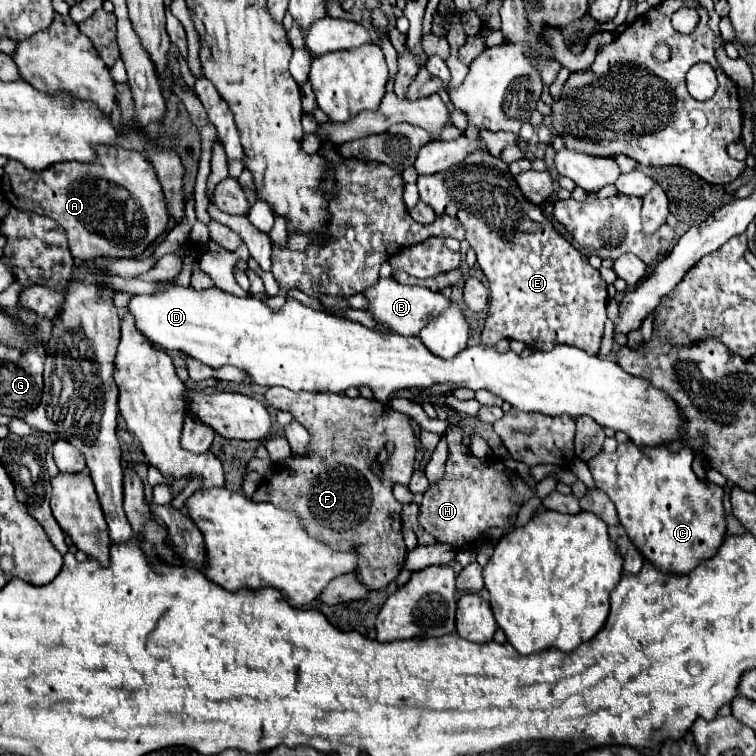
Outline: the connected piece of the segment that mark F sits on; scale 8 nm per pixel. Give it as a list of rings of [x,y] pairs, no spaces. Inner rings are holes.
[[[271,386],[265,392],[265,402],[277,410],[287,410],[311,432],[307,456],[291,456],[285,462],[273,464],[273,476],[263,480],[253,494],[257,502],[271,502],[283,510],[295,510],[313,538],[333,546],[349,548],[361,554],[357,578],[371,590],[385,588],[403,568],[407,546],[401,536],[401,504],[393,492],[379,492],[379,482],[393,488],[393,484],[409,484],[415,464],[417,436],[411,428],[411,418],[381,406],[377,400],[347,398],[333,392],[293,392],[283,386]],[[387,442],[395,444],[383,474],[371,470],[377,452]]]

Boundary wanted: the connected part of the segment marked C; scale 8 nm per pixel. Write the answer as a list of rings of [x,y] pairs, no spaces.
[[[627,440],[617,446],[615,452],[601,452],[587,462],[595,484],[609,494],[613,500],[619,522],[627,530],[633,544],[641,554],[653,562],[663,572],[689,572],[697,562],[711,558],[723,542],[725,536],[725,510],[723,510],[723,490],[713,482],[703,482],[691,470],[693,450],[681,448],[679,452],[669,450],[667,446],[637,446]]]

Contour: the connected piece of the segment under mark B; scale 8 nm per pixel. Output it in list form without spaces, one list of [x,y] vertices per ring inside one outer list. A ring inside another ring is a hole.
[[[381,278],[375,286],[369,286],[363,294],[369,302],[369,306],[365,310],[375,318],[375,322],[401,336],[417,336],[419,330],[431,318],[435,318],[441,310],[445,310],[445,306],[449,306],[449,298],[445,298],[441,292],[433,292],[425,286],[399,284],[393,278]]]

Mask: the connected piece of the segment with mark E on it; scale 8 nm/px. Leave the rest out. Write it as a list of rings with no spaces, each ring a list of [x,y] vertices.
[[[475,152],[469,158],[465,158],[461,164],[457,164],[457,166],[453,166],[449,170],[443,170],[443,172],[437,172],[437,174],[429,174],[429,176],[419,176],[417,178],[417,188],[419,188],[421,200],[425,204],[429,204],[435,210],[435,214],[449,214],[449,216],[457,218],[463,224],[463,228],[465,228],[465,240],[475,250],[477,262],[479,262],[483,274],[487,276],[487,280],[489,280],[491,304],[489,304],[489,314],[487,314],[485,328],[483,328],[483,340],[481,340],[483,344],[497,344],[501,338],[509,338],[509,340],[521,340],[521,342],[525,342],[527,346],[531,346],[535,350],[551,350],[557,342],[561,342],[561,344],[577,346],[577,348],[585,350],[587,354],[597,354],[599,352],[601,338],[603,338],[603,324],[607,320],[607,312],[605,312],[605,308],[607,308],[607,284],[599,276],[599,270],[589,266],[587,256],[581,256],[581,252],[555,230],[553,222],[543,214],[543,208],[533,204],[531,200],[527,200],[523,196],[521,188],[515,182],[515,176],[509,172],[509,164],[507,162],[503,162],[501,158],[491,156],[489,152]]]

